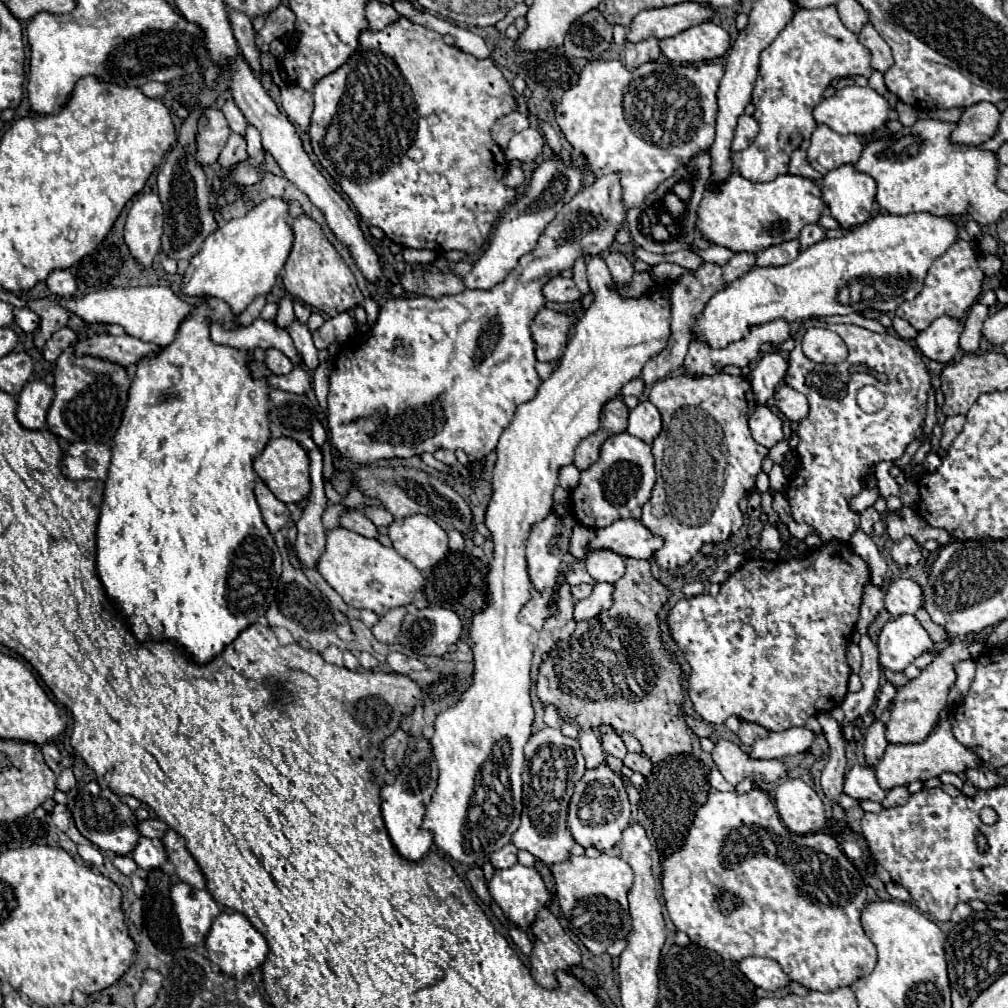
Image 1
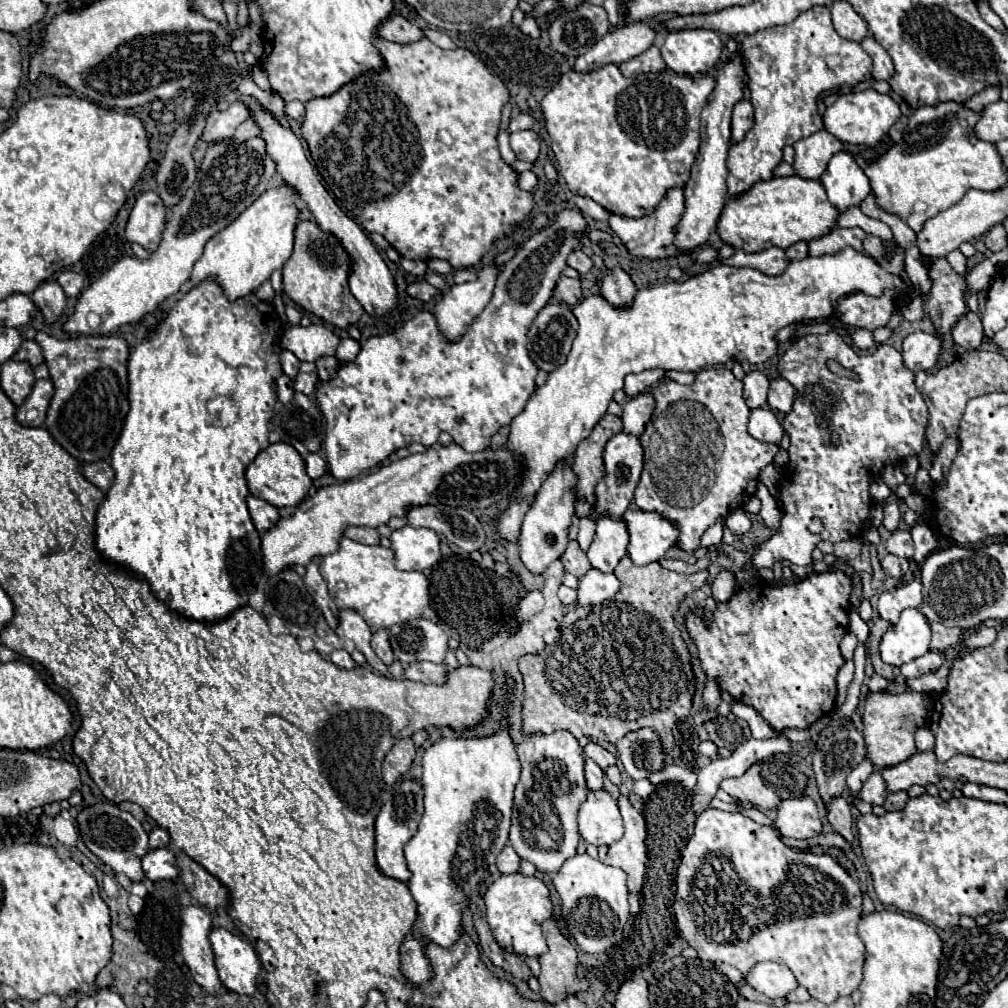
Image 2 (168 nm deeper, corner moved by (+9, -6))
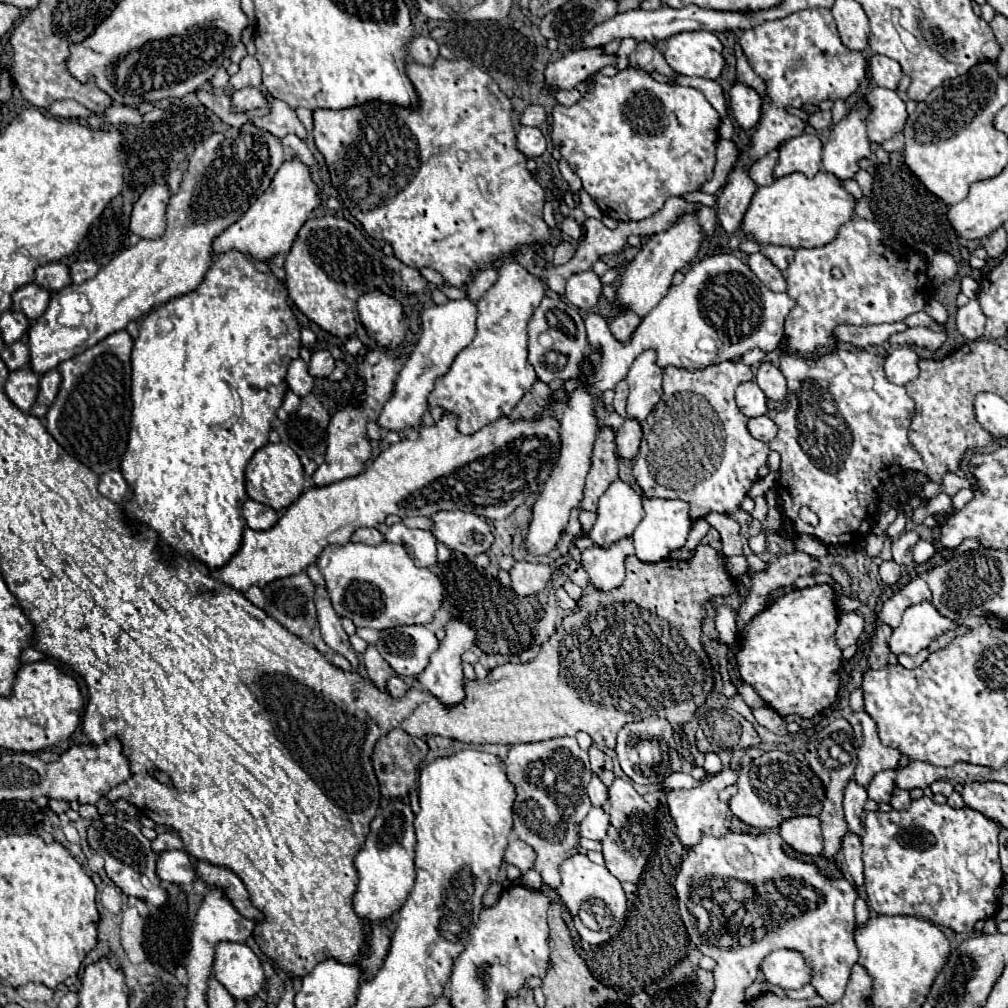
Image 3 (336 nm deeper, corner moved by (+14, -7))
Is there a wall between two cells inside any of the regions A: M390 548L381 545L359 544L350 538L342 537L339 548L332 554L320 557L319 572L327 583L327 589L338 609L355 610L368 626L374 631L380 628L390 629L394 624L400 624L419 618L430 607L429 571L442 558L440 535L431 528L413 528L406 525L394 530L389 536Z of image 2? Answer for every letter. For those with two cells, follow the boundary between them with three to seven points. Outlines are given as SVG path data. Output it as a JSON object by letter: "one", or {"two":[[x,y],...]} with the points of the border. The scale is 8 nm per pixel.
{"A":{"two":[[390,547],[393,555],[393,564],[398,569],[427,572]]}}

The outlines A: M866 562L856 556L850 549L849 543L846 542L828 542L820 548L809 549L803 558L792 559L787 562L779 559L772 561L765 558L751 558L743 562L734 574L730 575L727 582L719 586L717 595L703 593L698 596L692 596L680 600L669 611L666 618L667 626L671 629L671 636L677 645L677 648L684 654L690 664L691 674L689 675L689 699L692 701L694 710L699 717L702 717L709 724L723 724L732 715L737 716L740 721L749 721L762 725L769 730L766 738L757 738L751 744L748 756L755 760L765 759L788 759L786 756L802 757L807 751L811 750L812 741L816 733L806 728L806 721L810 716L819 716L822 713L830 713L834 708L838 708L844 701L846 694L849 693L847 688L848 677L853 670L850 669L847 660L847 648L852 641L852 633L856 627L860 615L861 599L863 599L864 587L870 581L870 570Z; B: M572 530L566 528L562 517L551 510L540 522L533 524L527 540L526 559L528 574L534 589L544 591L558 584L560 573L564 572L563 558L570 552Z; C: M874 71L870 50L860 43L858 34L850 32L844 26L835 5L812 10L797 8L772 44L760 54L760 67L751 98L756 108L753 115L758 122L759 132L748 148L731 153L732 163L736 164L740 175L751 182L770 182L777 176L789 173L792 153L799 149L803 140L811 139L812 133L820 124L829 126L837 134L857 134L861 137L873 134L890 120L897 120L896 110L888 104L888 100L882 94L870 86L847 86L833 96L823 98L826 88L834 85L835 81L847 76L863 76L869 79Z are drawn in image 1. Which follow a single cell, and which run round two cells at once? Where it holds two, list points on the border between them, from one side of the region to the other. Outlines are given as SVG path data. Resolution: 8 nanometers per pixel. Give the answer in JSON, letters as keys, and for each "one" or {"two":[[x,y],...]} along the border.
{"A":{"two":[[804,727],[793,726],[782,731],[769,731]]},"B":"one","C":{"two":[[823,99],[812,111],[812,117],[818,124]]}}

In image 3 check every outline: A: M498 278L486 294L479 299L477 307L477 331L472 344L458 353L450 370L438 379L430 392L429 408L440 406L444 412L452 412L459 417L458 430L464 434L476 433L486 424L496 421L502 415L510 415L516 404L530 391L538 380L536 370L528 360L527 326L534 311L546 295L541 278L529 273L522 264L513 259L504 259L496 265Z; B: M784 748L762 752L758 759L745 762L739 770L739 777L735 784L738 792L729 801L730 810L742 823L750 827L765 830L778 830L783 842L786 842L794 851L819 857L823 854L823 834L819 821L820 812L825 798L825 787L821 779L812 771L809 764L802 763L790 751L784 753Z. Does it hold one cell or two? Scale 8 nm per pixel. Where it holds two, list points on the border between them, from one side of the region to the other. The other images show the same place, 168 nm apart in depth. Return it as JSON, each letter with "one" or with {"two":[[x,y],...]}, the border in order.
{"A":"one","B":{"two":[[818,818],[809,815],[794,816],[784,820],[778,829]]}}

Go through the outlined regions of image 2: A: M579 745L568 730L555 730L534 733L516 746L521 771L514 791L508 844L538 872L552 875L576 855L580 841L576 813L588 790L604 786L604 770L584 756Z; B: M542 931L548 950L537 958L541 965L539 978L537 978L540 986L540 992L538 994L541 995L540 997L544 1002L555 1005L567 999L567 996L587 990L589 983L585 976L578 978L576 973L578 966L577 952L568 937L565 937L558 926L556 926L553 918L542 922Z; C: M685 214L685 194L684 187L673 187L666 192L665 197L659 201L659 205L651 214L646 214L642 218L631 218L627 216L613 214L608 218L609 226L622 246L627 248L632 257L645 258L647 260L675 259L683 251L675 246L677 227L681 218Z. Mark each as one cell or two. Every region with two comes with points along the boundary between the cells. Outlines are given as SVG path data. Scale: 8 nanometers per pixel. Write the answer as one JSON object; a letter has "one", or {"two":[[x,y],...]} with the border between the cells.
{"A":{"two":[[584,756],[583,775],[588,789]]},"B":"one","C":"one"}

